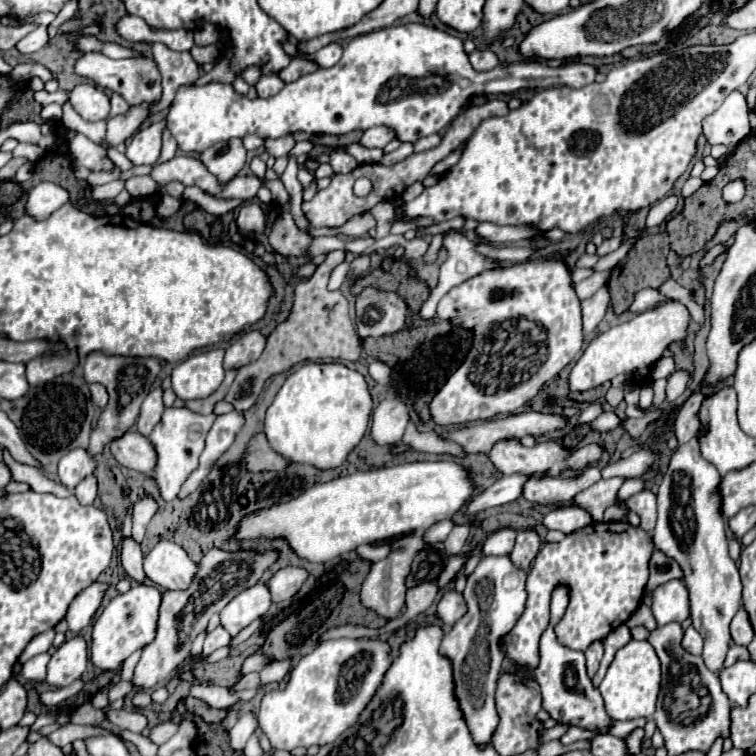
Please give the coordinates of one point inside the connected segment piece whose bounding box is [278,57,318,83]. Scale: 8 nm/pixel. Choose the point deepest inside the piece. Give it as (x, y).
(298, 66)

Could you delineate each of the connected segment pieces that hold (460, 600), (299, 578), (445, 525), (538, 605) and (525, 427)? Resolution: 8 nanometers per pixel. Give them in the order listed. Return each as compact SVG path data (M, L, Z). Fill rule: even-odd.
M448 589L438 603L438 617L444 625L454 625L466 613L466 601L456 589Z
M284 567L284 569L276 571L268 583L272 599L274 601L292 599L302 589L302 585L308 577L310 577L310 573L302 567Z
M444 519L444 521L440 521L438 525L432 525L430 531L424 533L426 543L430 543L430 541L444 541L444 539L448 537L448 533L450 533L452 527L454 527L452 519Z
M592 523L566 535L560 543L546 543L536 555L534 567L528 571L526 609L516 627L506 635L506 655L512 665L530 671L538 665L538 639L548 627L550 595L556 583L570 585L570 605L554 629L560 643L586 651L592 641L606 637L614 627L622 625L640 605L652 551L654 543L648 533L630 523Z
M528 411L528 413L520 413L520 415L508 415L508 417L496 417L490 421L480 421L474 423L470 427L462 427L462 429L454 429L444 433L444 439L456 441L464 447L466 453L490 453L490 447L494 447L494 443L502 441L502 439L522 439L524 435L532 435L532 437L542 437L546 433L552 431L560 431L568 425L568 419L562 415L554 415L554 413L538 413L538 411Z

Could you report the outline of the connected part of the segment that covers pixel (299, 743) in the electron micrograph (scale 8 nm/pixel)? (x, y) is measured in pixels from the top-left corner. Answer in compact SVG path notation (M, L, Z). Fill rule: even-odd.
M330 639L320 643L310 655L302 657L294 671L288 675L286 689L266 691L262 699L262 707L258 711L260 729L268 735L272 747L290 751L294 747L310 747L310 745L326 745L332 743L342 731L356 723L372 695L376 693L386 669L390 667L390 645L384 641L372 639Z

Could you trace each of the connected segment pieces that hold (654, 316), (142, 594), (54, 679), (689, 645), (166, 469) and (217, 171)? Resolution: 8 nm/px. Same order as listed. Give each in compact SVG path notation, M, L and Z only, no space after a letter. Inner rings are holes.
M664 301L640 315L634 315L630 321L620 323L602 335L598 335L582 353L574 369L570 371L568 383L572 391L586 391L596 385L602 385L614 379L620 373L636 371L640 367L650 367L660 359L660 345L670 345L674 341L686 341L690 325L690 311L680 301Z
M134 585L130 591L116 595L94 621L92 633L92 649L90 659L96 669L108 671L116 669L122 661L126 661L136 649L146 647L158 629L158 607L162 603L162 591L156 585Z
M82 635L66 639L48 663L48 685L58 689L80 679L88 667L88 647Z
M688 627L684 631L684 639L682 639L682 645L686 651L694 653L694 655L700 655L702 653L702 645L704 645L704 639L700 637L700 633L694 629L694 627Z
M166 407L160 423L148 435L148 439L152 441L152 445L156 447L156 453L158 453L154 477L160 487L160 493L166 501L170 501L178 495L182 483L190 477L190 471L194 471L194 467L198 467L198 459L202 455L206 433L210 431L215 419L216 415L213 413L200 415L200 413L190 411L188 407Z
M230 139L224 145L216 143L214 147L206 149L200 155L200 161L208 167L210 173L214 173L224 183L224 181L232 179L244 167L246 151L244 151L244 145L240 139Z

